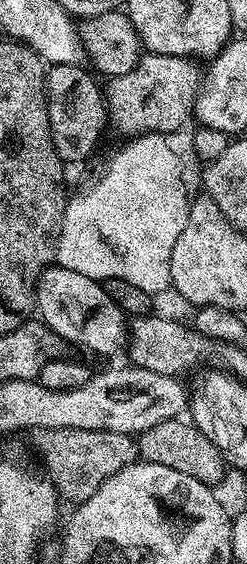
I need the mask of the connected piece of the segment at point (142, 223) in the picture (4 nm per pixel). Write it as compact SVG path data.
M161 134L124 141L109 169L89 193L70 195L56 263L92 280L123 279L152 294L171 288L171 250L187 226L191 192L185 189L181 160Z

